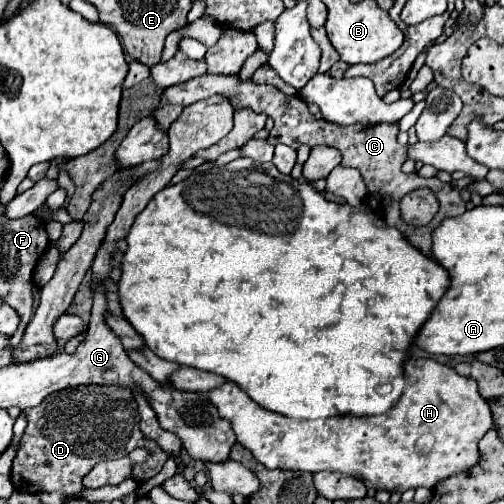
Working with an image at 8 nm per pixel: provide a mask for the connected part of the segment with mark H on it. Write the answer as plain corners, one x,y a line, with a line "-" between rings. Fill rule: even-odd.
406,360
404,362
406,392
400,396
398,404
384,414
376,416
334,416
318,420
296,420
286,418
276,412
256,406
234,382
224,382
208,394
208,400
218,408
220,418
230,420
238,442
248,448
258,462
266,468
280,470
302,470
302,472
322,472
334,470
364,480
368,488
406,492
408,488
434,488
440,480
464,472
478,462
478,442
492,428
492,412
486,400
478,396
474,380
458,376
450,366
438,364
434,360

